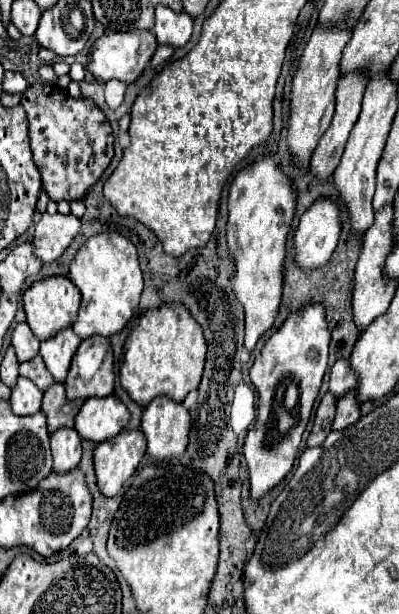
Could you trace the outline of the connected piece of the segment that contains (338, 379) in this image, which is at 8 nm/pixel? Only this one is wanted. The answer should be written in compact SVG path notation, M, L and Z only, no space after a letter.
M338 360L330 370L330 388L328 394L332 394L336 400L348 394L356 386L356 376L352 376L352 370L348 368L348 360Z

